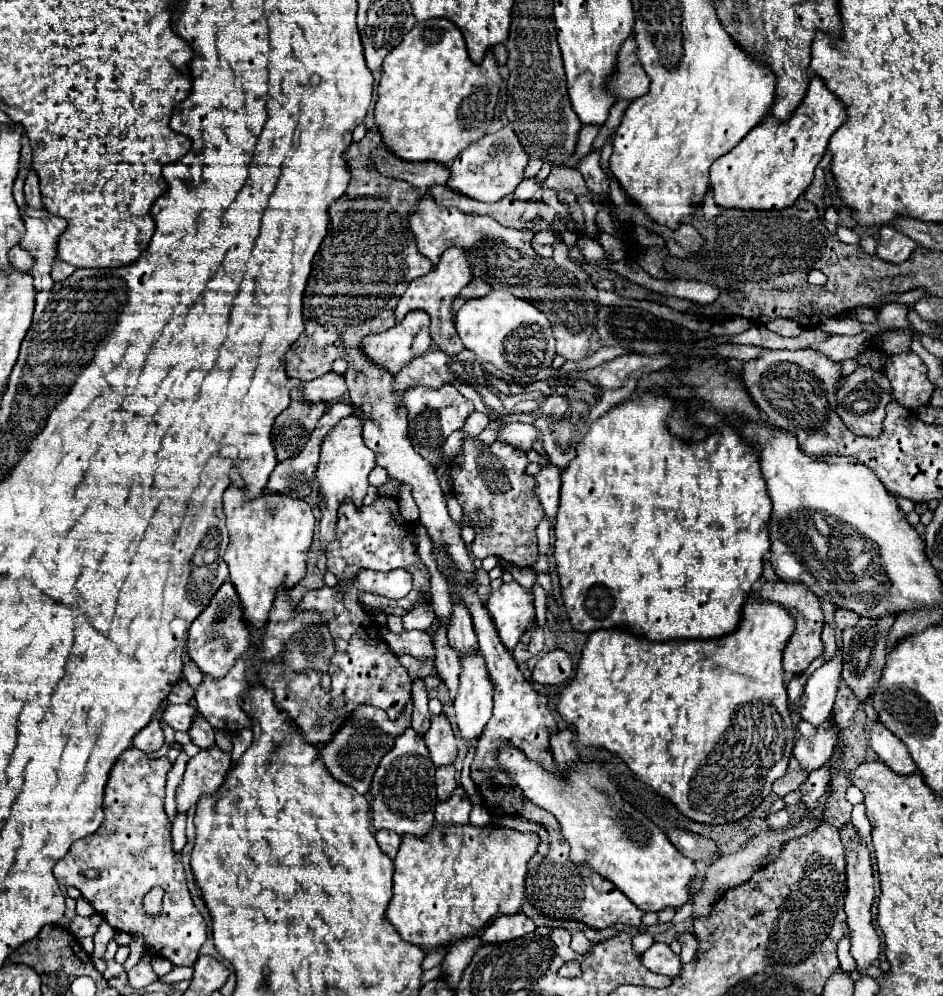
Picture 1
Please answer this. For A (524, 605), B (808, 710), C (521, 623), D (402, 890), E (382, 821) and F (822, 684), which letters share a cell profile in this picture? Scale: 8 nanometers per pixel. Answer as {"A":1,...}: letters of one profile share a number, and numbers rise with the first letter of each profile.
{"A":1,"B":2,"C":1,"D":3,"E":4,"F":2}

